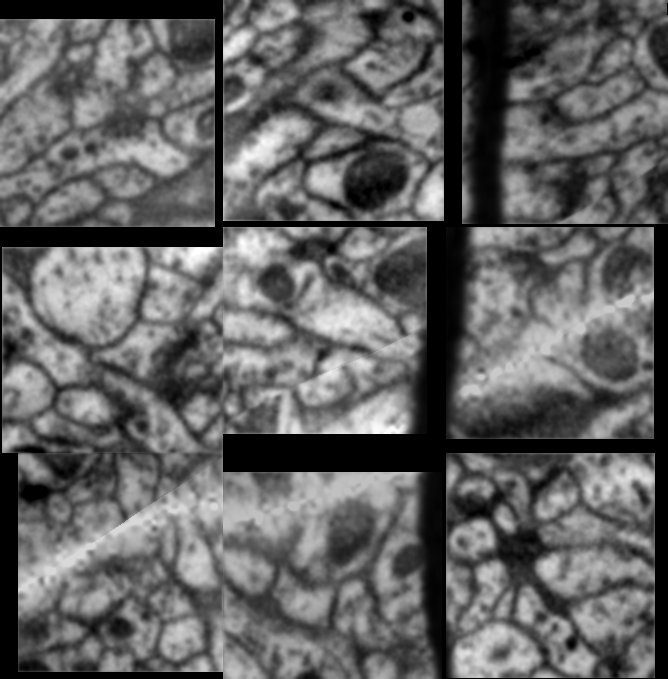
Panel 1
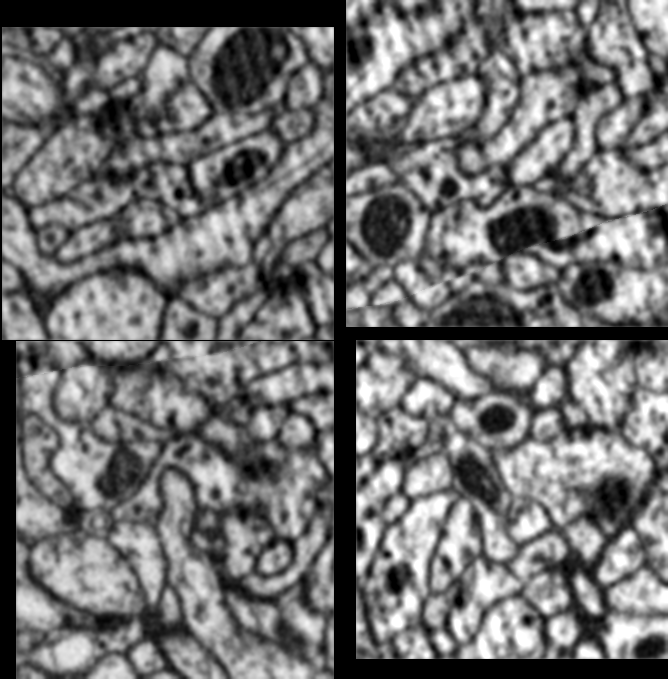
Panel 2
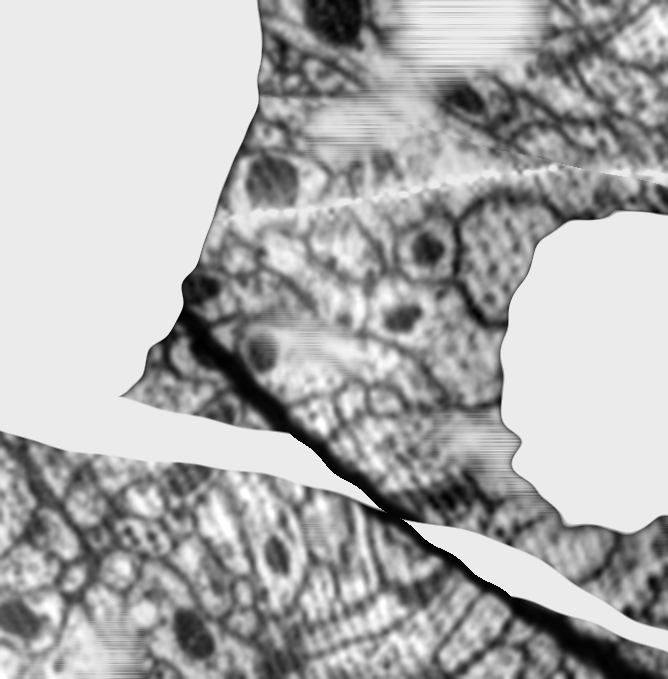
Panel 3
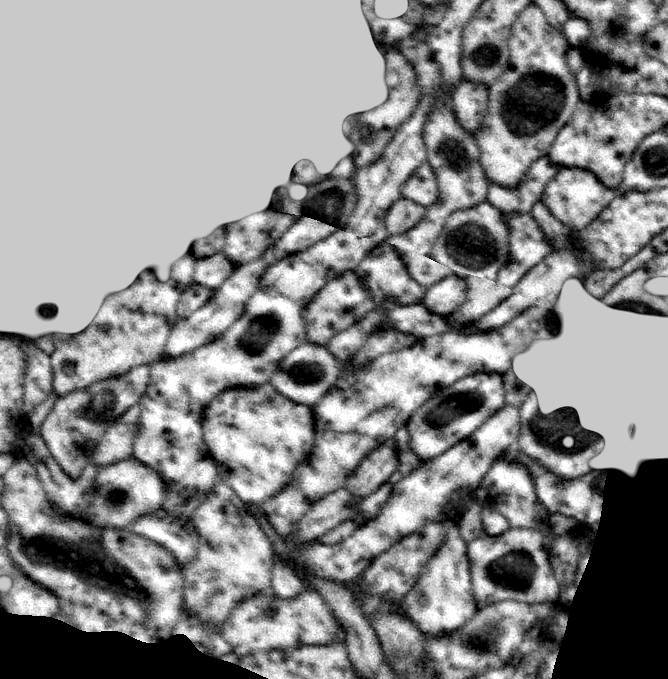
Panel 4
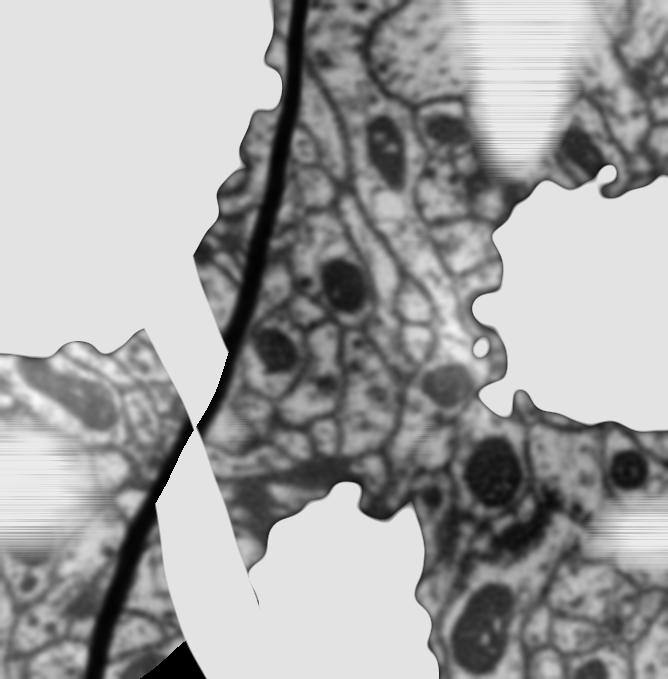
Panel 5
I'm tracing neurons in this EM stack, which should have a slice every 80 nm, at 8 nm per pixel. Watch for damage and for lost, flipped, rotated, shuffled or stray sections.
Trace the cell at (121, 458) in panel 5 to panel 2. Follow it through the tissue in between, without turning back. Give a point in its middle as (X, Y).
(548, 593)

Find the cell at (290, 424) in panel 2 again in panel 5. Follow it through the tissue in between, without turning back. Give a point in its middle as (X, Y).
(318, 194)

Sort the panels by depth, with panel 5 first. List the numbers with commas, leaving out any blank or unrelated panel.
5, 4, 3, 2, 1

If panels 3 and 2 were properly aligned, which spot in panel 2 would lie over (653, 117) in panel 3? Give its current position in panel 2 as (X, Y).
(36, 189)

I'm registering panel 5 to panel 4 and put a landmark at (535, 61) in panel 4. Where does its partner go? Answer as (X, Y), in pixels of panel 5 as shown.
(476, 505)

